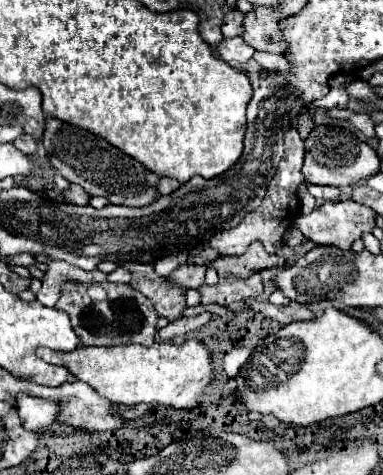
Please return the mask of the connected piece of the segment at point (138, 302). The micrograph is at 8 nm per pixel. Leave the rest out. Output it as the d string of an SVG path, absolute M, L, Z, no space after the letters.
M65 282L61 288L61 298L55 308L63 310L71 318L71 326L79 334L85 346L117 346L117 344L143 344L151 346L157 336L157 320L151 300L147 300L141 292L137 292L131 284L99 284L105 290L105 298L95 300L89 296L89 286L79 282Z

